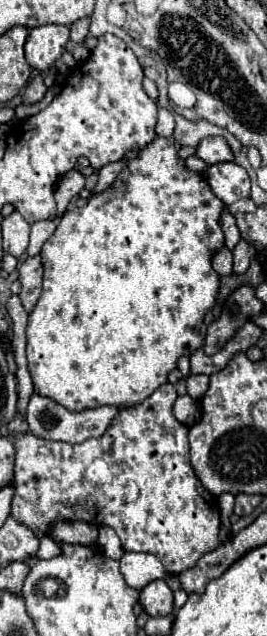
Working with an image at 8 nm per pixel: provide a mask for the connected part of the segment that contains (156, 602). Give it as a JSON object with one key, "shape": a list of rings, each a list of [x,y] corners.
{"shape":[[[163,579],[151,581],[139,591],[139,603],[151,617],[169,615],[173,611],[173,591]]]}

